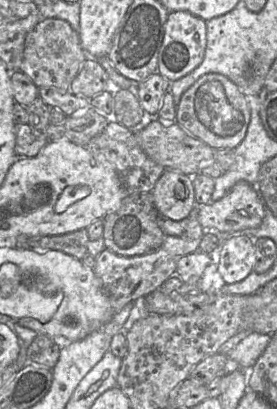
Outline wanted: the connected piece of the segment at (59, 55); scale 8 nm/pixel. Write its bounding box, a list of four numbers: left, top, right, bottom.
[19,18,87,90]

